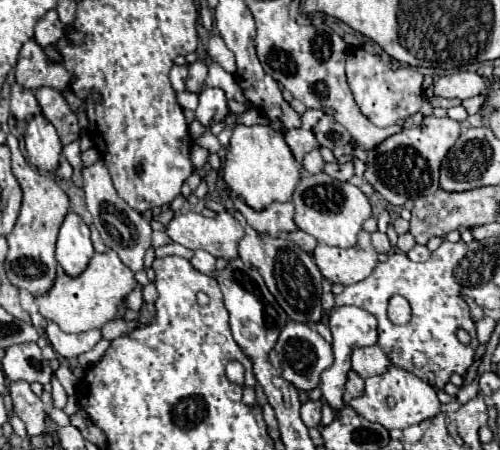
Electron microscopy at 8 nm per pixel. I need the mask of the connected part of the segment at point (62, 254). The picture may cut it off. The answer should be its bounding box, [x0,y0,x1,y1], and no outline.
[57,212,95,276]

